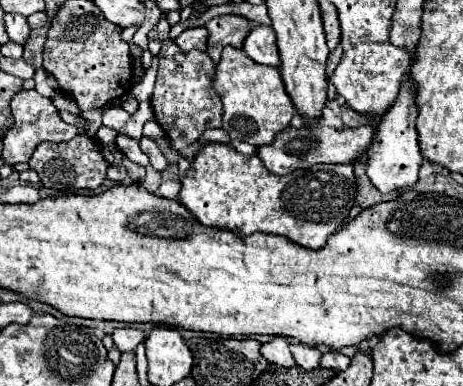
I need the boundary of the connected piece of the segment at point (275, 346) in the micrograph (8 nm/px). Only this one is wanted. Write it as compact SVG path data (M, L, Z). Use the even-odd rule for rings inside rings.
M275 337L273 341L263 343L261 353L269 363L275 363L275 365L281 365L281 367L287 367L287 369L295 367L295 357L289 349L289 341L283 339L283 337Z

